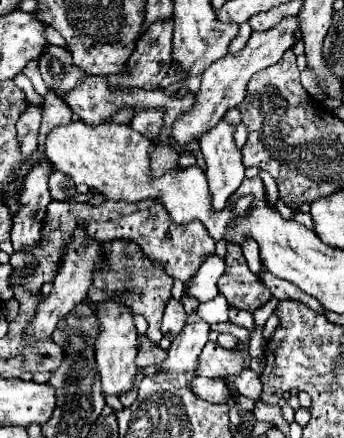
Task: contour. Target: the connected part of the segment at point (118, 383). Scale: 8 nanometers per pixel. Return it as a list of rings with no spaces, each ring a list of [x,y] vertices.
[[[104,302],[98,304],[98,312],[96,316],[100,318],[100,336],[96,342],[96,368],[102,380],[102,392],[104,394],[124,394],[130,392],[138,374],[138,366],[136,366],[136,328],[134,328],[134,320],[132,314],[126,306],[122,306],[120,302]]]

